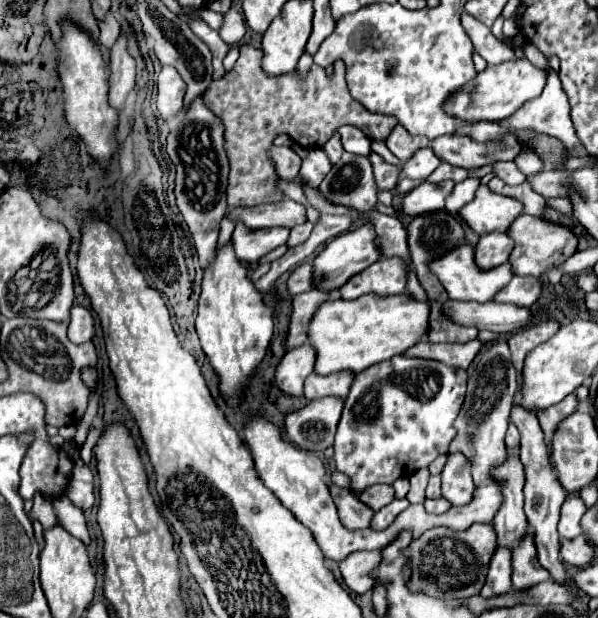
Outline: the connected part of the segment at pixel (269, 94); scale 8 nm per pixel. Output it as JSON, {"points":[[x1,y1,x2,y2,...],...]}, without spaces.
{"points":[[249,43,239,45,239,59,233,71,225,73,223,79,213,81,203,93,205,105,225,123,225,151,231,167,227,185,229,207,253,207,259,203,275,203,285,197,277,187,279,175,275,173,273,159,269,155,273,139,281,133,287,133,303,147,323,147,323,143,327,143,327,139,331,139,331,135,343,125,355,125,367,137,381,141,385,141,397,125,397,119,369,113,349,95,343,61,333,65,335,75,331,79,325,75,325,69,317,65,313,65,307,79,299,79,295,71,289,75,269,77,261,69,261,57,261,49,255,49]]}

